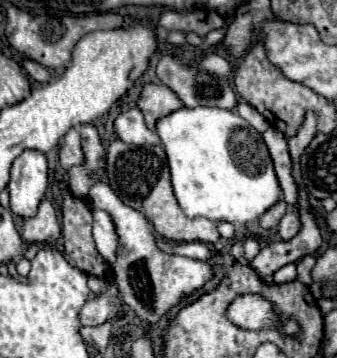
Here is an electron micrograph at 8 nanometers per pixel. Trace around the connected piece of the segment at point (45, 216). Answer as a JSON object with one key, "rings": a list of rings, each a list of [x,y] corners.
{"rings":[[[42,200],[36,216],[24,220],[22,240],[28,244],[48,242],[54,246],[58,238],[60,238],[60,224],[58,224],[56,210],[50,200]]]}

